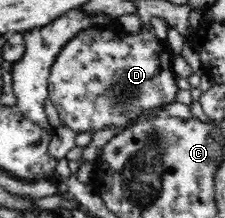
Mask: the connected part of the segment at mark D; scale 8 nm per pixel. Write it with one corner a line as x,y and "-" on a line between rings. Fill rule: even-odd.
115,22
106,26
92,26
76,33
56,55
48,79
48,99
64,125
75,133
94,134
107,126
116,126
118,131
122,131
140,118
154,117
151,116
153,110
176,102
179,89
172,72
172,59
167,43
158,41
152,28
142,29
138,35
130,35

